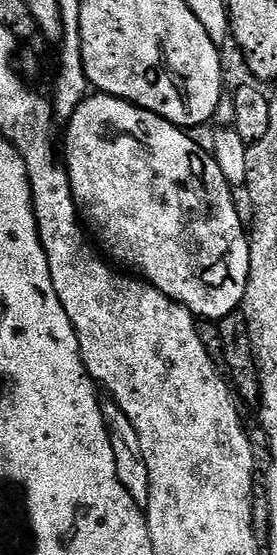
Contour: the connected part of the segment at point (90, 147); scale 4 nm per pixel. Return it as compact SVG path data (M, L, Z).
M100 92L86 97L85 101L79 104L79 108L75 108L75 112L67 120L66 126L69 127L65 130L65 142L63 138L63 165L69 172L69 187L73 193L73 200L77 203L78 211L87 219L88 229L92 233L94 230L98 240L105 245L104 253L114 263L122 262L123 265L130 266L130 268L125 267L130 271L140 272L144 281L150 282L156 290L163 292L170 300L185 307L198 319L224 320L230 317L240 307L247 288L247 276L251 268L249 236L247 226L240 222L238 213L235 212L232 199L233 187L223 176L223 172L219 172L219 164L213 155L203 152L203 148L199 148L199 144L195 144L195 140L191 140L189 133L182 127L163 120L158 114L152 114L150 110L133 106L131 103L123 101L122 98L113 98L110 94Z

